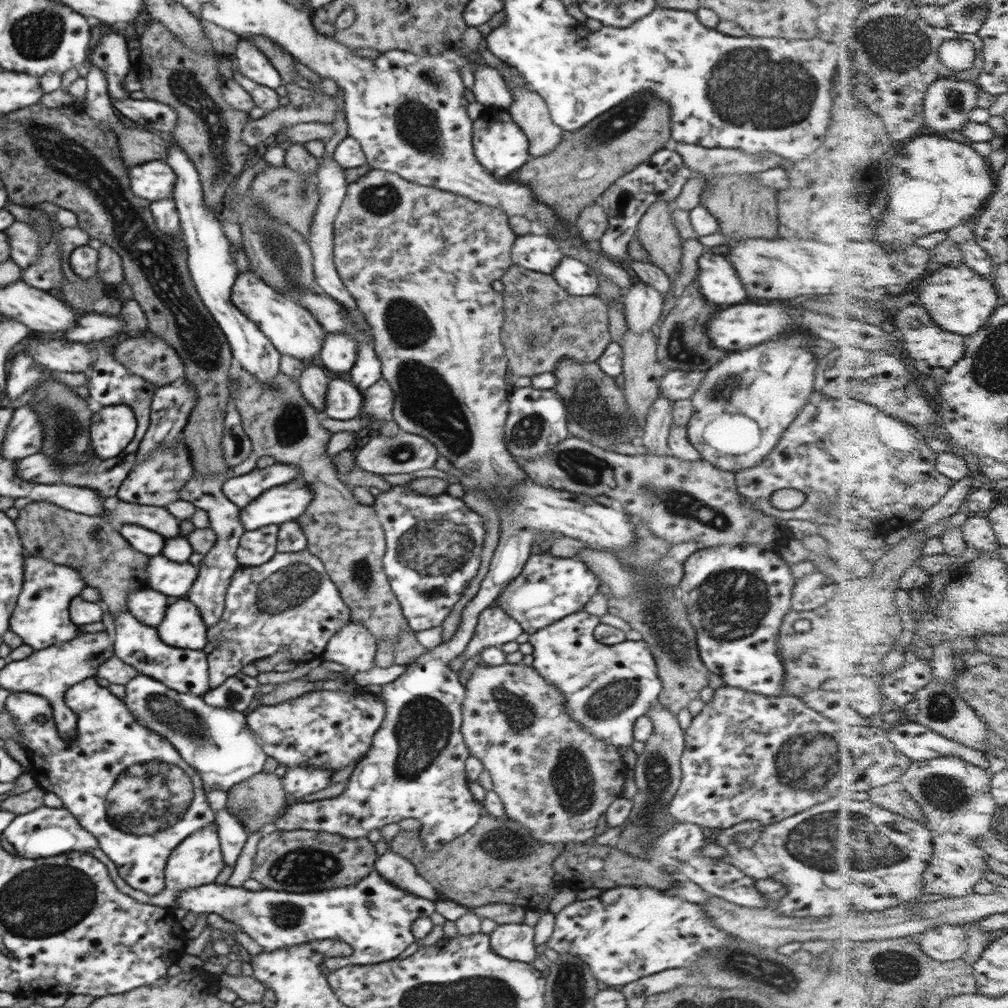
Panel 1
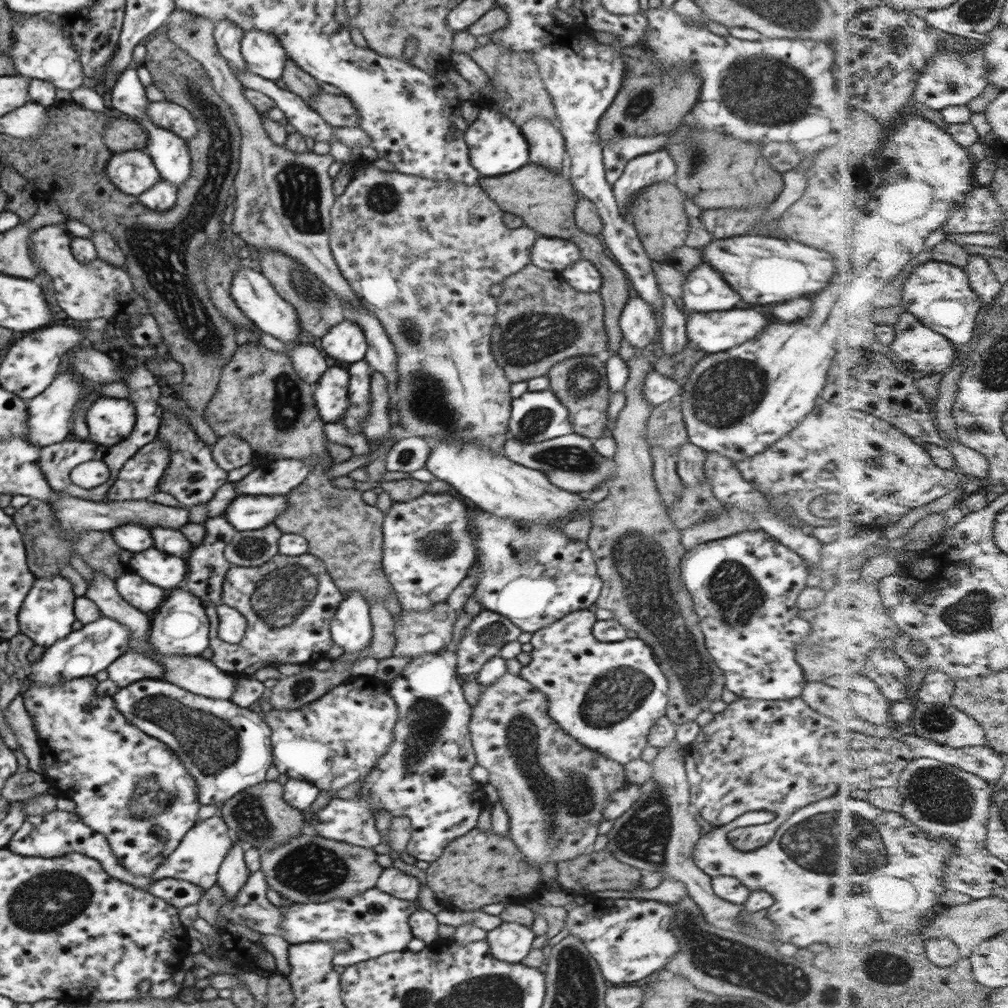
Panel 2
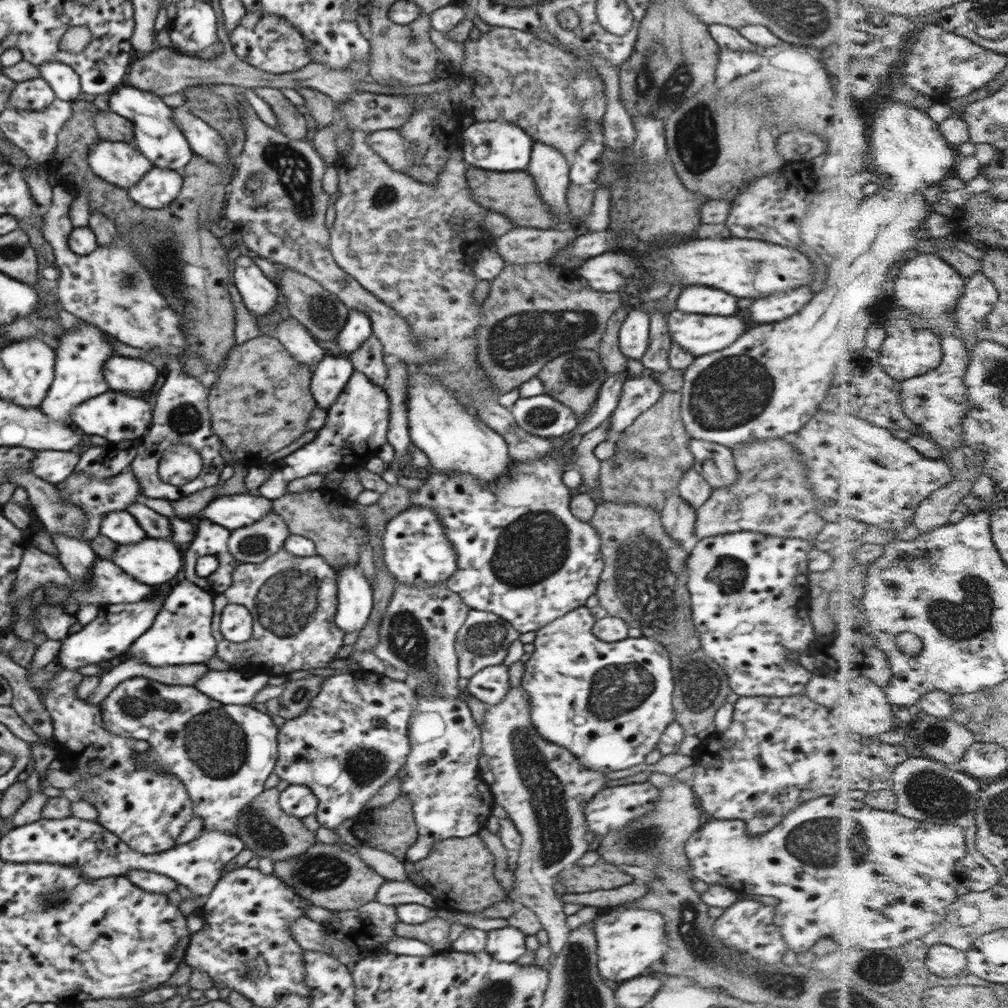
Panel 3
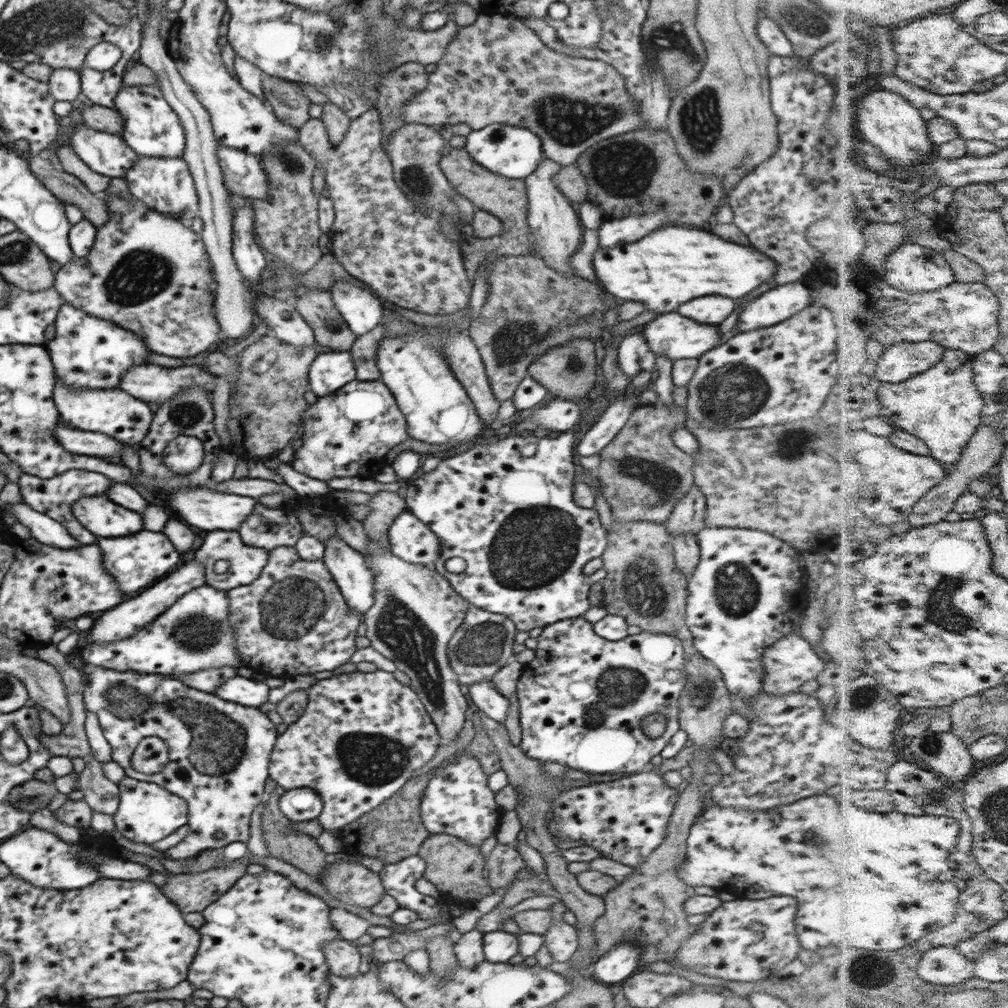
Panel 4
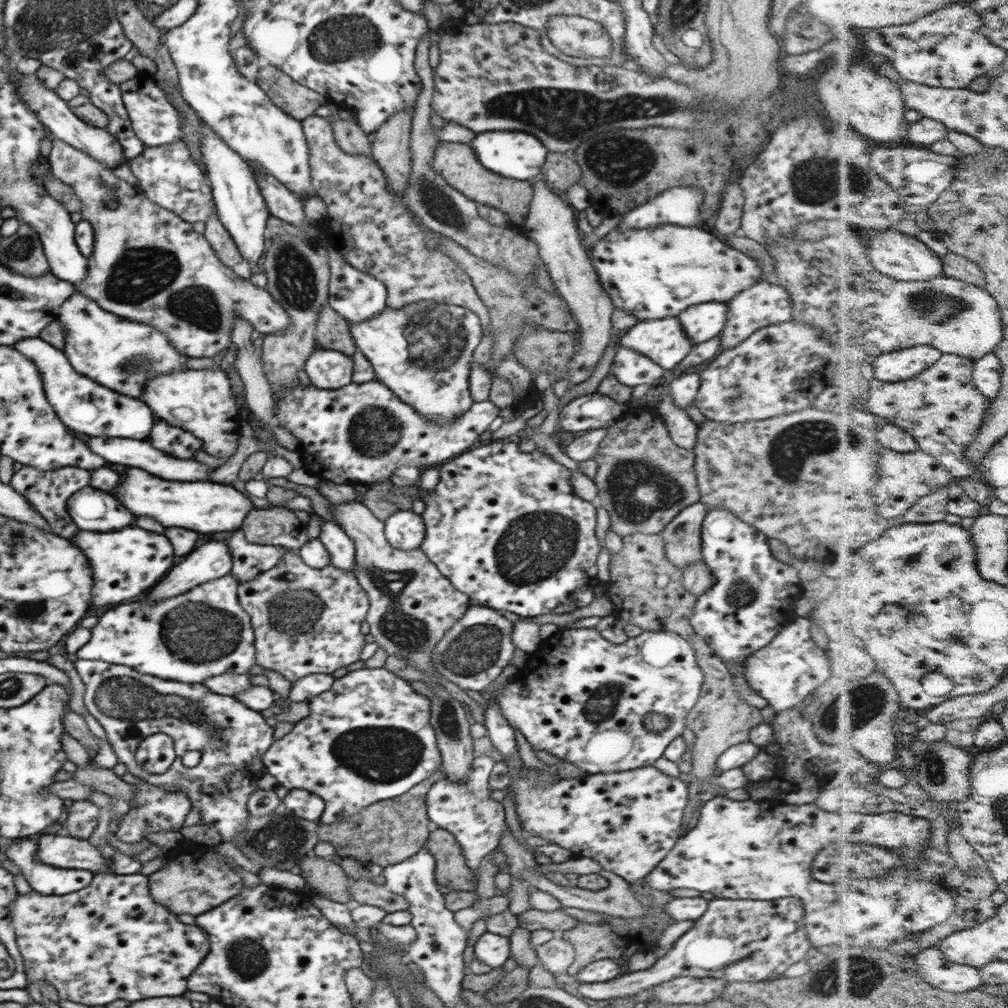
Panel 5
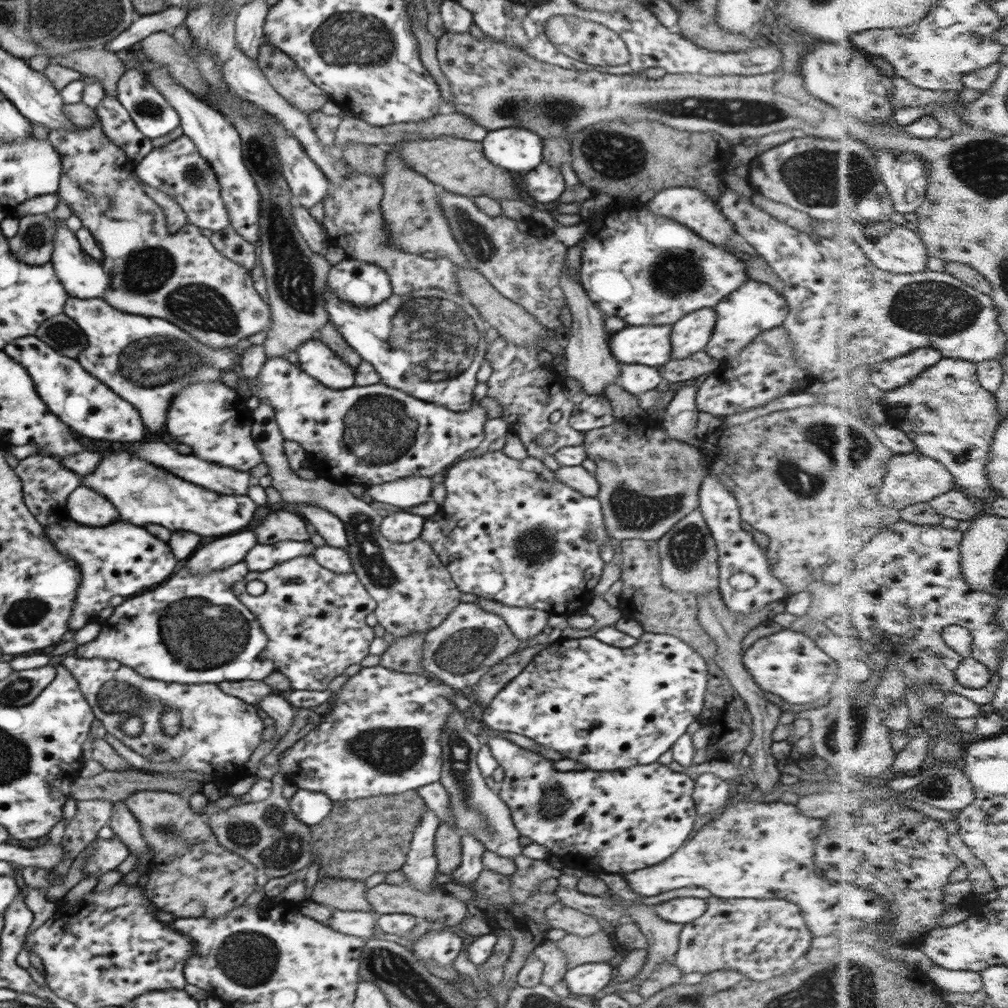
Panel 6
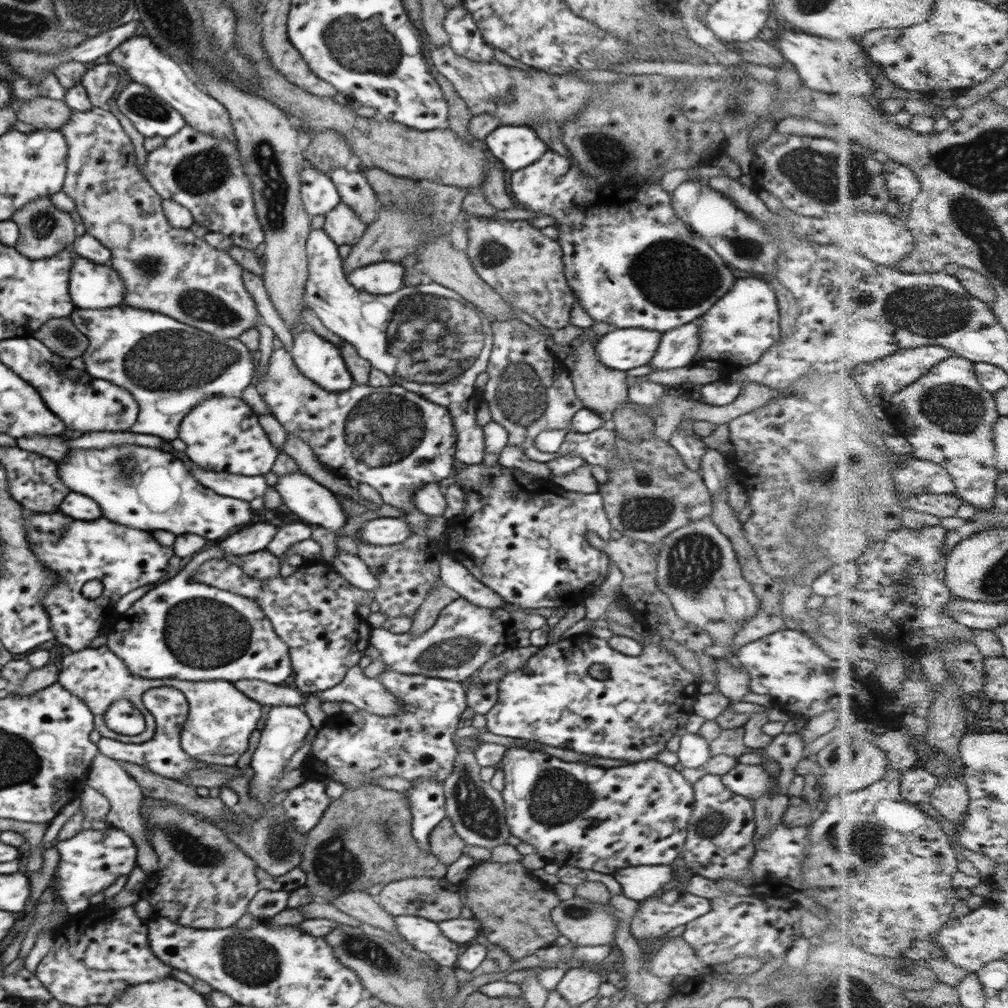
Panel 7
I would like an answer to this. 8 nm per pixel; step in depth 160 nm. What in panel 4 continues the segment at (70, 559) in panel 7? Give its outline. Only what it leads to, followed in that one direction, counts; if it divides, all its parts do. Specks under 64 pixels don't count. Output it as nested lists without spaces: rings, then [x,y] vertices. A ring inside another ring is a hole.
[[[142,530],[138,534],[122,537],[96,538],[96,546],[102,552],[102,564],[106,572],[114,578],[116,588],[125,596],[133,596],[134,592],[140,592],[156,585],[168,574],[174,572],[180,564],[180,554],[172,546],[172,542],[162,532],[148,532]]]

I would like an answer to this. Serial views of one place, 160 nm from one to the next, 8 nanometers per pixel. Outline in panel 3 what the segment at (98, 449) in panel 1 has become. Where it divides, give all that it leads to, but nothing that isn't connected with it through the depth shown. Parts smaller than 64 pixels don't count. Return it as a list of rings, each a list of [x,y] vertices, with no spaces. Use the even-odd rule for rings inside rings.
[[[106,391],[79,404],[70,414],[70,422],[79,426],[86,434],[102,436],[111,444],[138,439],[149,430],[153,410],[148,401],[130,397],[118,391]]]

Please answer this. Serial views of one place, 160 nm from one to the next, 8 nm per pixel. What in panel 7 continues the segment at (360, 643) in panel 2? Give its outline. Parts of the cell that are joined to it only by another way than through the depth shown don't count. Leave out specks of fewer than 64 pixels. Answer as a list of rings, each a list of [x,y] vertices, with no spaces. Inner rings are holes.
[[[299,468],[286,476],[280,476],[274,487],[281,495],[283,504],[304,524],[339,533],[348,520],[337,495],[302,473]]]

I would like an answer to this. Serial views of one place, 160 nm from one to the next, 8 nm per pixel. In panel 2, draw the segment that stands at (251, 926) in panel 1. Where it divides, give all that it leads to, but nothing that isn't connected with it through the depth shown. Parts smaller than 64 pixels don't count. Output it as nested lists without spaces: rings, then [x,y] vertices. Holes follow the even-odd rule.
[[[165,878],[156,882],[148,881],[148,886],[148,892],[174,905],[179,910],[190,904],[192,906],[198,904],[205,893],[204,889],[191,882],[174,878]],[[377,886],[349,899],[332,899],[321,903],[297,903],[285,899],[286,906],[278,907],[283,916],[281,936],[290,945],[322,941],[332,943],[338,939],[346,941],[349,948],[336,955],[338,966],[349,967],[378,958],[390,952],[406,950],[413,934],[408,919],[420,906],[418,899],[402,900],[382,892]]]

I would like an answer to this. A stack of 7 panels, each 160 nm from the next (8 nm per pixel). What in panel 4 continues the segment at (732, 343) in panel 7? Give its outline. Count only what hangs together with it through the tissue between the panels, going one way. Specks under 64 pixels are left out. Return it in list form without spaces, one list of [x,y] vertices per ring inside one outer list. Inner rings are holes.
[[[775,282],[774,286],[776,288],[760,294],[742,308],[735,332],[748,332],[774,326],[810,306],[813,296],[811,290],[802,282],[783,284]]]

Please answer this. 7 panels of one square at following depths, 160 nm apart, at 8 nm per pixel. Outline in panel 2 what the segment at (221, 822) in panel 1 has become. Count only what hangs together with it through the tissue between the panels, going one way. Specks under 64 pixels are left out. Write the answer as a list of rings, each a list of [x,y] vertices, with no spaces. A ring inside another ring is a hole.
[[[235,838],[232,848],[220,865],[217,876],[217,885],[225,896],[225,902],[233,899],[238,894],[238,891],[241,891],[250,875],[246,863],[244,863],[242,842],[240,839]]]

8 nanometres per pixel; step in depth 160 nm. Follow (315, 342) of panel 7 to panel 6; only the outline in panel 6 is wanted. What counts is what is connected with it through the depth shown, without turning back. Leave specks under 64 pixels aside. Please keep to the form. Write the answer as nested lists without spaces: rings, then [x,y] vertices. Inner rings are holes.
[[[309,339],[297,348],[300,368],[328,388],[342,390],[355,385],[355,371],[320,339]]]

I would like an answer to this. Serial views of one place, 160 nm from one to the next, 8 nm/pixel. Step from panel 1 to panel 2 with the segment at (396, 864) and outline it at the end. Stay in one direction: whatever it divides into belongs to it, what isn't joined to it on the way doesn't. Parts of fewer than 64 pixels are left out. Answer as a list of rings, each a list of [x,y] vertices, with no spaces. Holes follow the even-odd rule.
[[[396,867],[385,868],[377,880],[377,887],[396,898],[413,901],[420,894],[420,882],[416,877],[404,873]]]

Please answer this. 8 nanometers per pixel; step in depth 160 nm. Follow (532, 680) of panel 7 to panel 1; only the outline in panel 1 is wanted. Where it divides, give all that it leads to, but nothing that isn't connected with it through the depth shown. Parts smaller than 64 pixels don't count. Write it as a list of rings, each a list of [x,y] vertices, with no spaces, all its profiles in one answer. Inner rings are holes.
[[[582,610],[568,615],[530,634],[528,643],[534,647],[532,666],[538,674],[551,682],[566,699],[566,708],[571,719],[580,723],[596,739],[619,747],[631,747],[633,724],[636,719],[644,716],[649,708],[659,702],[662,683],[657,675],[657,664],[650,648],[643,642],[625,642],[606,645],[598,642],[593,636],[594,629],[599,625],[599,616],[591,615]]]

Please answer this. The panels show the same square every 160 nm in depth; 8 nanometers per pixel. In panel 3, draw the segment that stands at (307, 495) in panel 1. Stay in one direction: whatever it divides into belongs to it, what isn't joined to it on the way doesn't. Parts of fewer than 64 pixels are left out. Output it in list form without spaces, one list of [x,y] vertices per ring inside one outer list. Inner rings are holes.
[[[225,495],[204,506],[199,519],[209,520],[232,531],[262,520],[270,511],[273,511],[272,502],[262,495]]]

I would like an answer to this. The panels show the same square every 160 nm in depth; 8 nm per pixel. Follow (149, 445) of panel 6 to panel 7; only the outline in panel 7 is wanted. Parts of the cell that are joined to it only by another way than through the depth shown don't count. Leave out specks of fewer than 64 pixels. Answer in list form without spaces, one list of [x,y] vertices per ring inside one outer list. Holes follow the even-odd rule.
[[[188,464],[188,472],[206,488],[216,491],[216,494],[229,496],[250,503],[253,499],[263,497],[268,484],[264,475],[244,476],[231,475],[229,472],[214,472],[199,467],[197,464]]]

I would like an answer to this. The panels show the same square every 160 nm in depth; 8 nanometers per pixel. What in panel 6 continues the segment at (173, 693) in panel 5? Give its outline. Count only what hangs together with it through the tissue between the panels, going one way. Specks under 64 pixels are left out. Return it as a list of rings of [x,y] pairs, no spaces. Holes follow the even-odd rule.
[[[74,655],[62,658],[59,662],[77,680],[95,718],[103,722],[107,734],[118,738],[136,754],[154,763],[177,762],[192,772],[208,774],[214,779],[213,783],[226,790],[251,775],[246,769],[246,762],[263,742],[260,738],[265,728],[256,705],[222,692],[214,683],[164,684],[143,677],[117,660],[88,659]],[[167,706],[176,708],[180,713],[181,727],[178,734],[169,735],[163,731],[161,716]],[[131,716],[141,718],[142,730],[138,736],[128,736],[122,730],[122,723]]]

